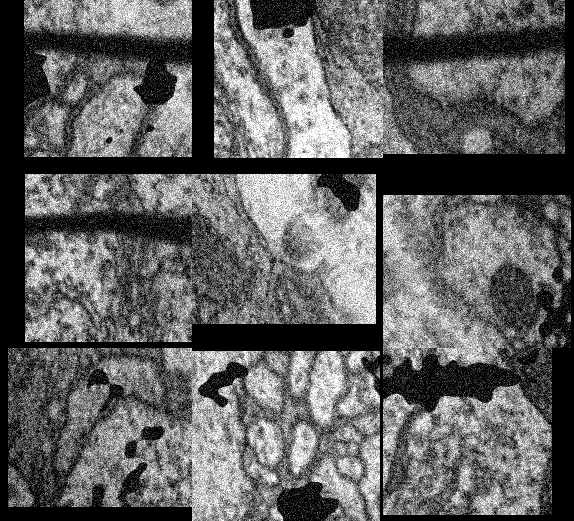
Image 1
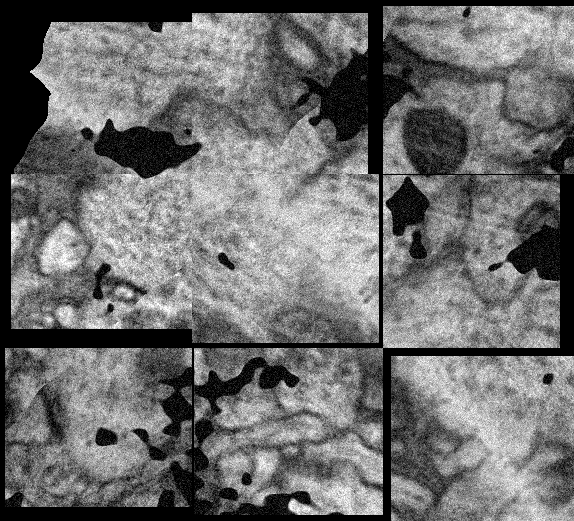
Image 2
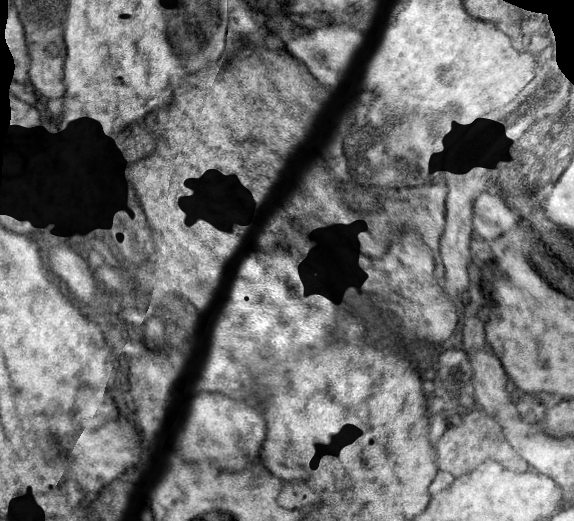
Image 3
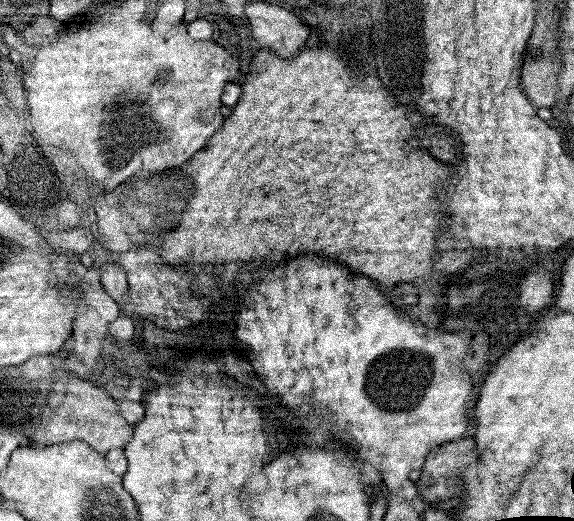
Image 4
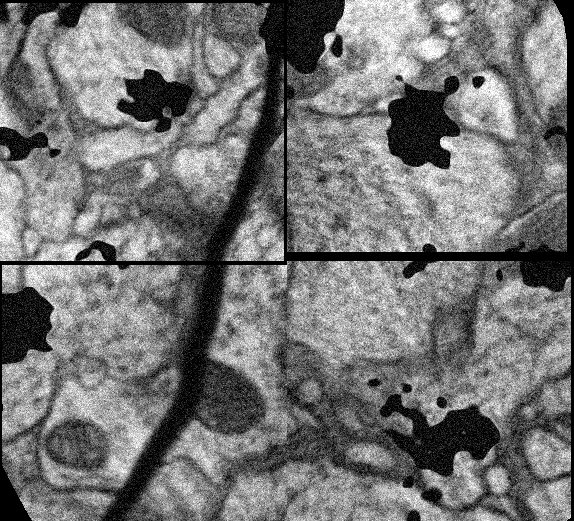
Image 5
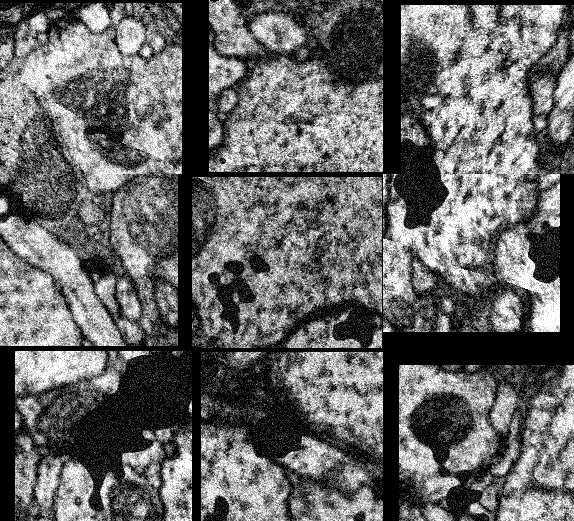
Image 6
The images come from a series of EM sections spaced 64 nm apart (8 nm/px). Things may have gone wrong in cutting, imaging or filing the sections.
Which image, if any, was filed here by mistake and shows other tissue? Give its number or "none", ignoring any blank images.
1

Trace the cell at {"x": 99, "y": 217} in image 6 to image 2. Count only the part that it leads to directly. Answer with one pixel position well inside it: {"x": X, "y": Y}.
{"x": 235, "y": 466}

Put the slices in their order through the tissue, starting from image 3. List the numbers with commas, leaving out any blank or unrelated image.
3, 5, 2, 4, 6

